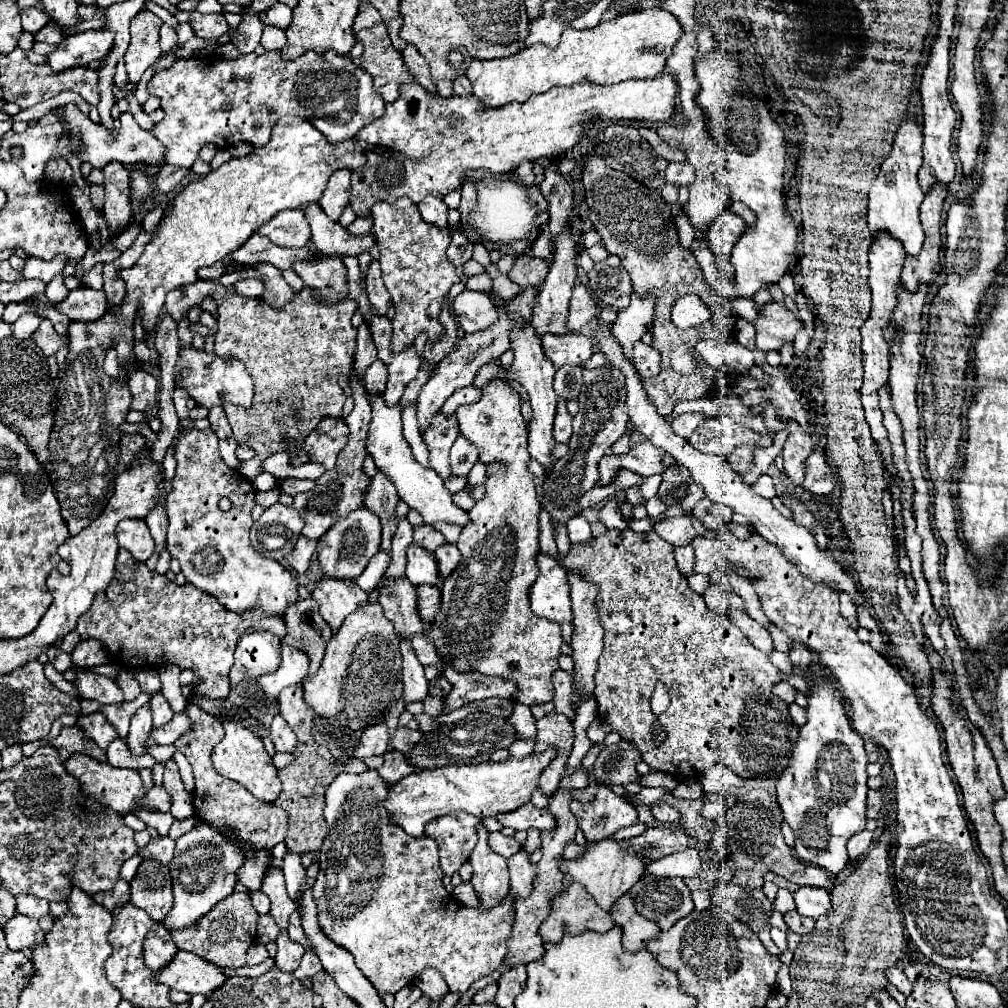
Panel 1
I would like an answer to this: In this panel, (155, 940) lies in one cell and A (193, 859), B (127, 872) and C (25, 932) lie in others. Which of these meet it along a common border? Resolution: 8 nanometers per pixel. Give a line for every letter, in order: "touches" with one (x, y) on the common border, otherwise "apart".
A: touches (164, 926)
B: apart
C: apart

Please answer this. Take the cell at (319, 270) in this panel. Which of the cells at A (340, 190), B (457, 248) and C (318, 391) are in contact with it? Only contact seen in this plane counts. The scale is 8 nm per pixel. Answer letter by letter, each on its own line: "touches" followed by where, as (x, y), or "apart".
A: apart
B: apart
C: touches (322, 301)

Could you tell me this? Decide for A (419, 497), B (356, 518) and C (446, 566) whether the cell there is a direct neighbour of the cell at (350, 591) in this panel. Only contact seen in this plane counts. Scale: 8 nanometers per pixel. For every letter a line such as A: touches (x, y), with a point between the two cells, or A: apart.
A: apart
B: touches (336, 577)
C: apart

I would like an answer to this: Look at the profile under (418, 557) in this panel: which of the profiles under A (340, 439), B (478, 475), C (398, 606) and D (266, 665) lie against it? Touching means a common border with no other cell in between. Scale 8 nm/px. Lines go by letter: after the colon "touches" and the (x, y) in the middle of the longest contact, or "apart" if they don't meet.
A: apart
B: apart
C: touches (411, 582)
D: apart

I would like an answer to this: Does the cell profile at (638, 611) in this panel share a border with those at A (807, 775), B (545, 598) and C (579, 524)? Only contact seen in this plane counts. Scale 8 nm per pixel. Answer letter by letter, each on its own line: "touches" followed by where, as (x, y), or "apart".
A: touches (791, 754)
B: touches (559, 563)
C: touches (581, 542)

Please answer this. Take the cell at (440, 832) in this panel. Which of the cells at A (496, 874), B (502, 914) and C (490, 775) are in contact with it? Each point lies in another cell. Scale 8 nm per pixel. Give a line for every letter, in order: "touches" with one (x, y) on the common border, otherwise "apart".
A: touches (476, 841)
B: touches (438, 853)
C: touches (449, 814)

